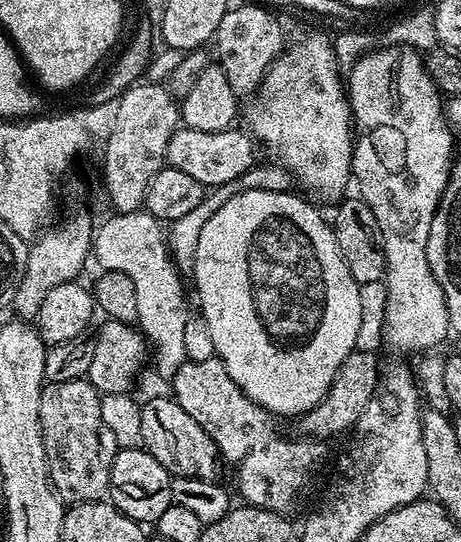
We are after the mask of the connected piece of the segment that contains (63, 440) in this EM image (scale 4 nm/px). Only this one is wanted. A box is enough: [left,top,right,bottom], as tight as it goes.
[39,378,119,505]

